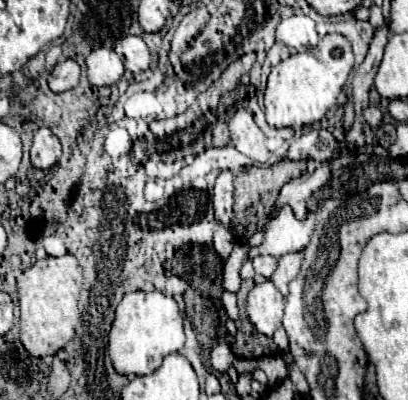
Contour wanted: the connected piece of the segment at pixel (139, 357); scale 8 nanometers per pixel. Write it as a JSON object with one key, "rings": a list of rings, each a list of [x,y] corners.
{"rings":[[[137,290],[121,298],[107,342],[111,362],[119,374],[153,374],[161,366],[161,360],[171,352],[179,352],[183,344],[183,314],[179,312],[179,306],[173,296],[165,296],[159,290]]]}

